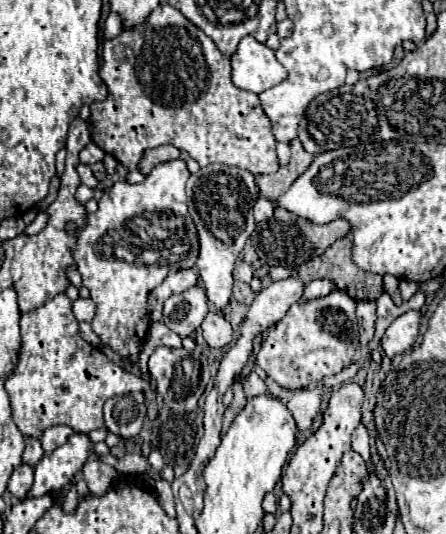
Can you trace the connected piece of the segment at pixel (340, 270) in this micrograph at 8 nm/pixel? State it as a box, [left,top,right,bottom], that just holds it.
[294,235,382,301]

